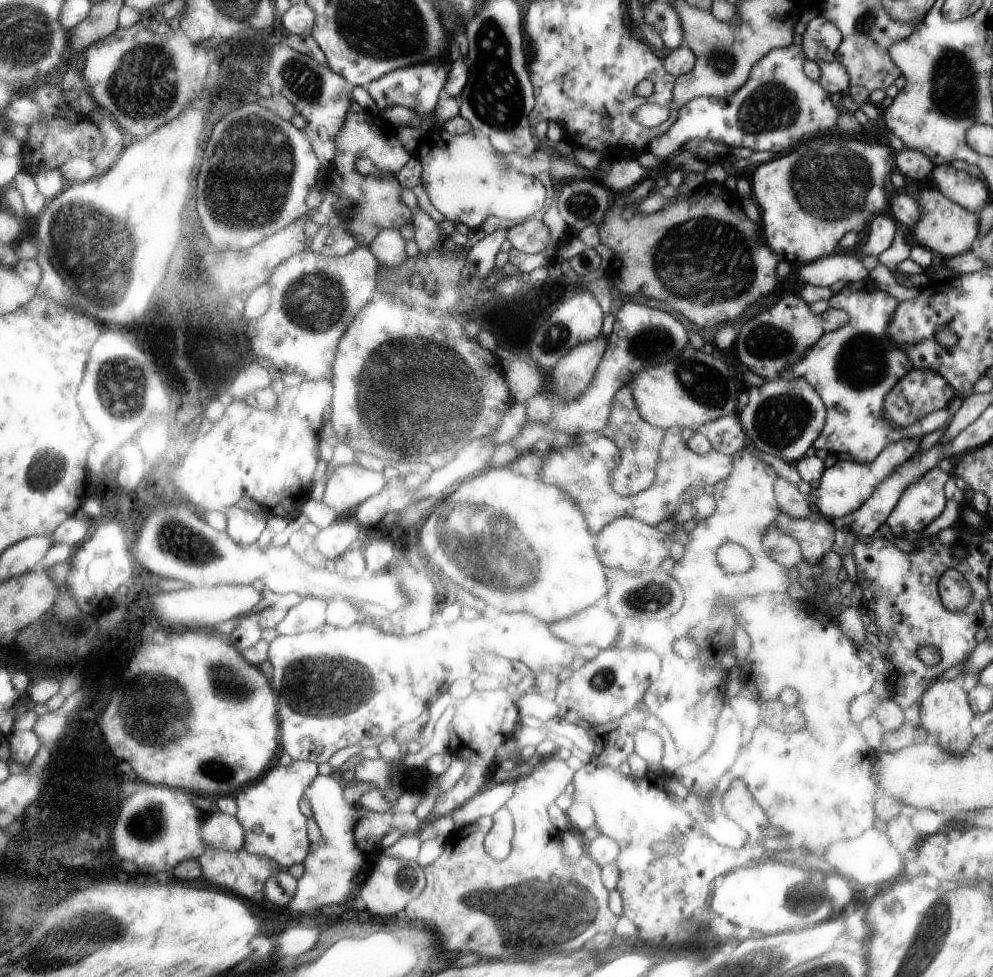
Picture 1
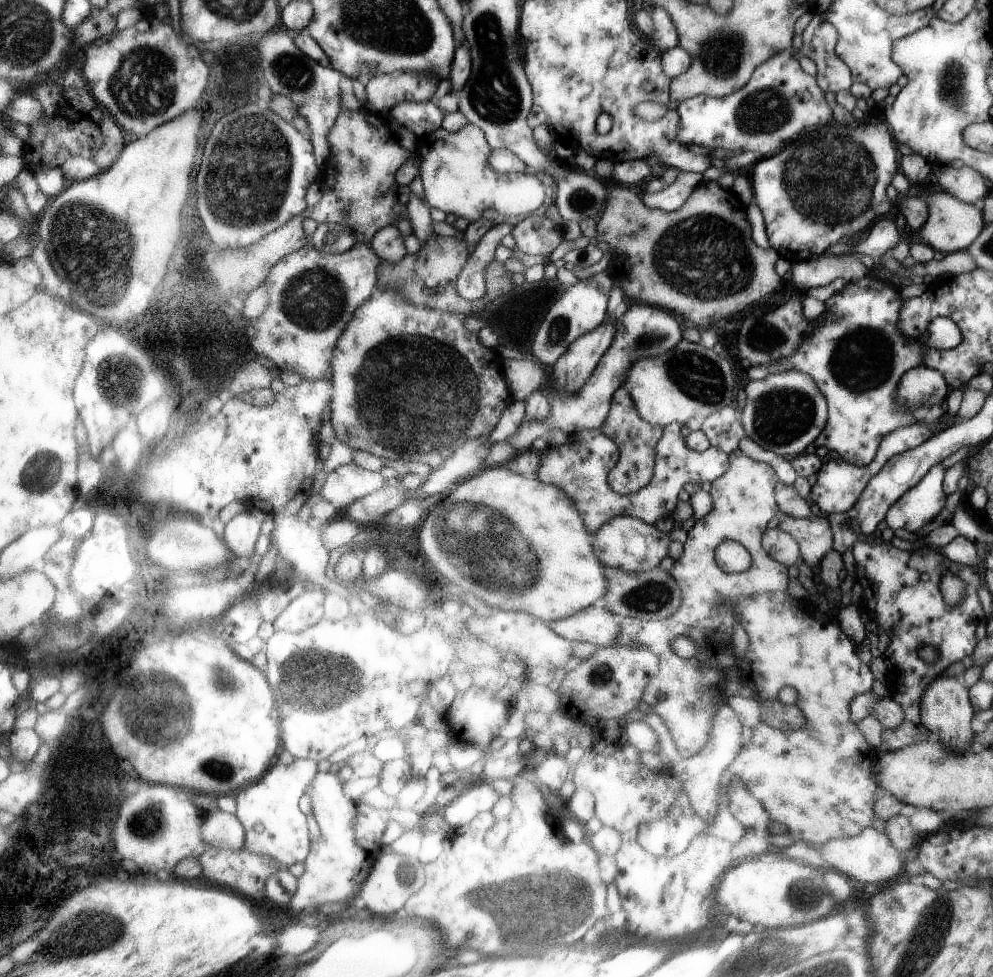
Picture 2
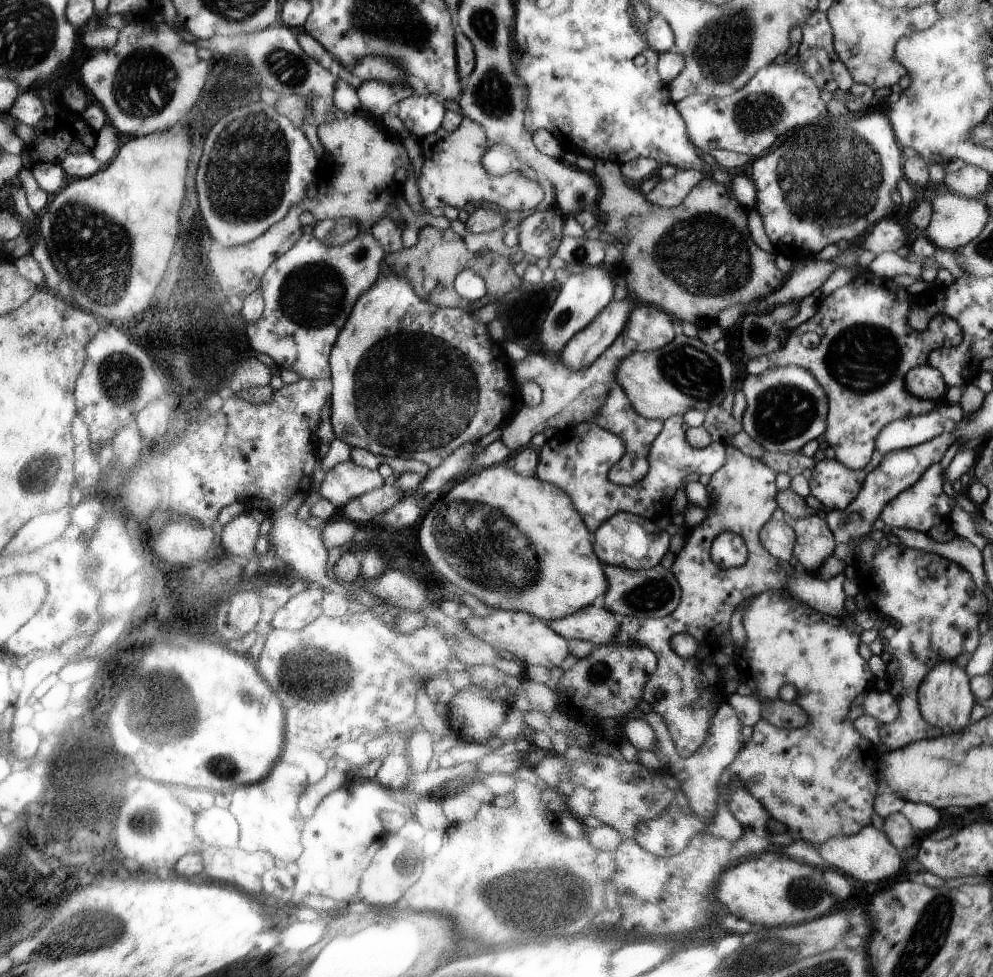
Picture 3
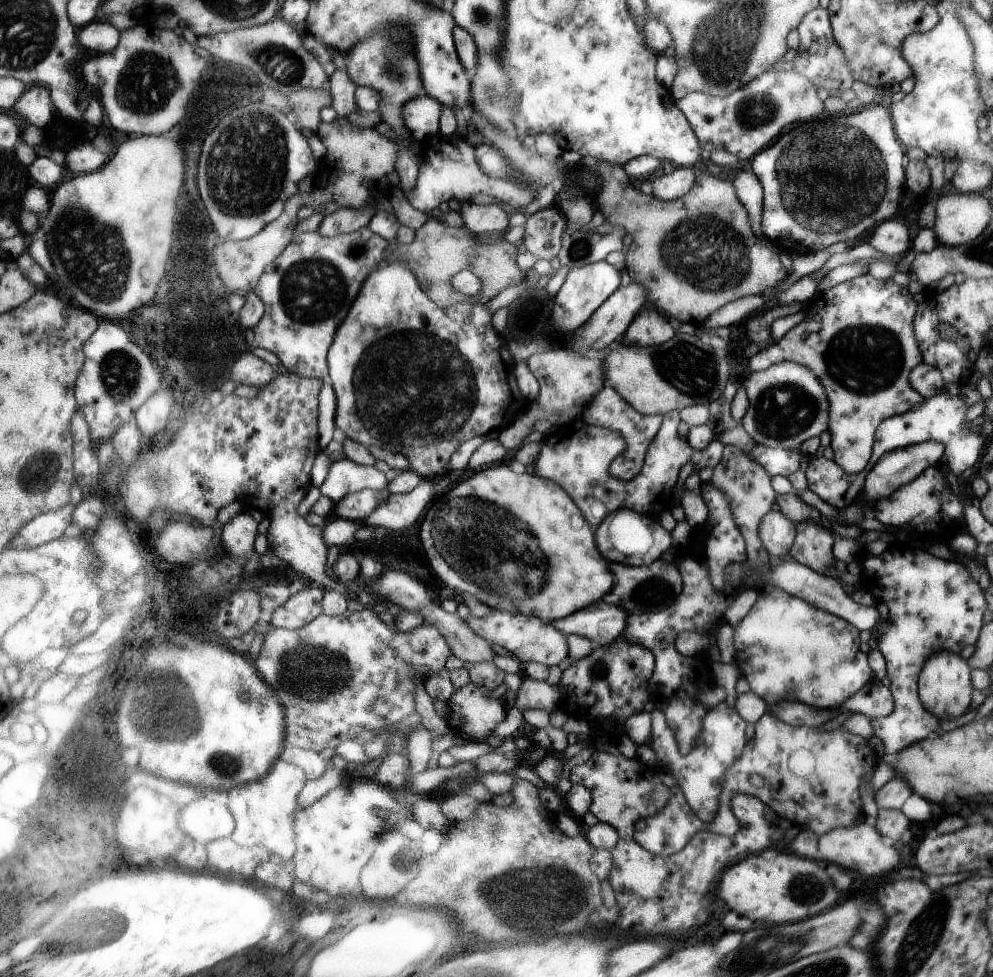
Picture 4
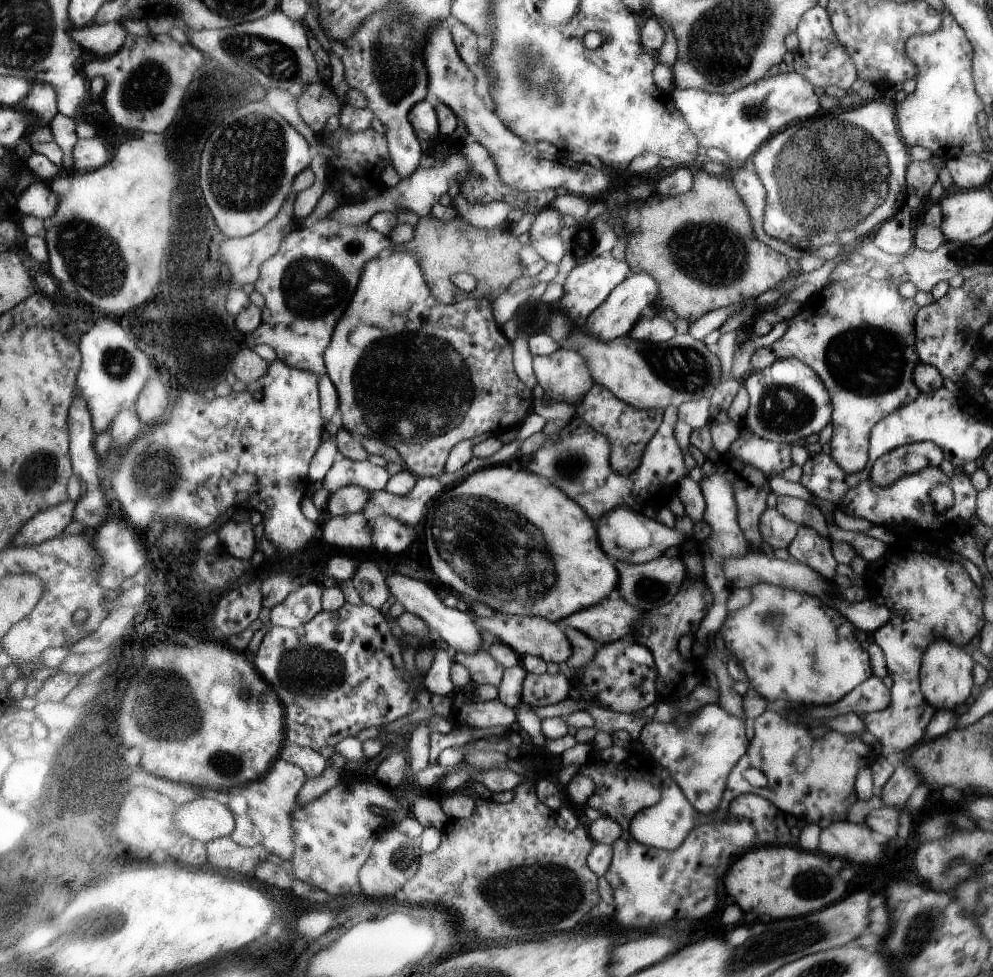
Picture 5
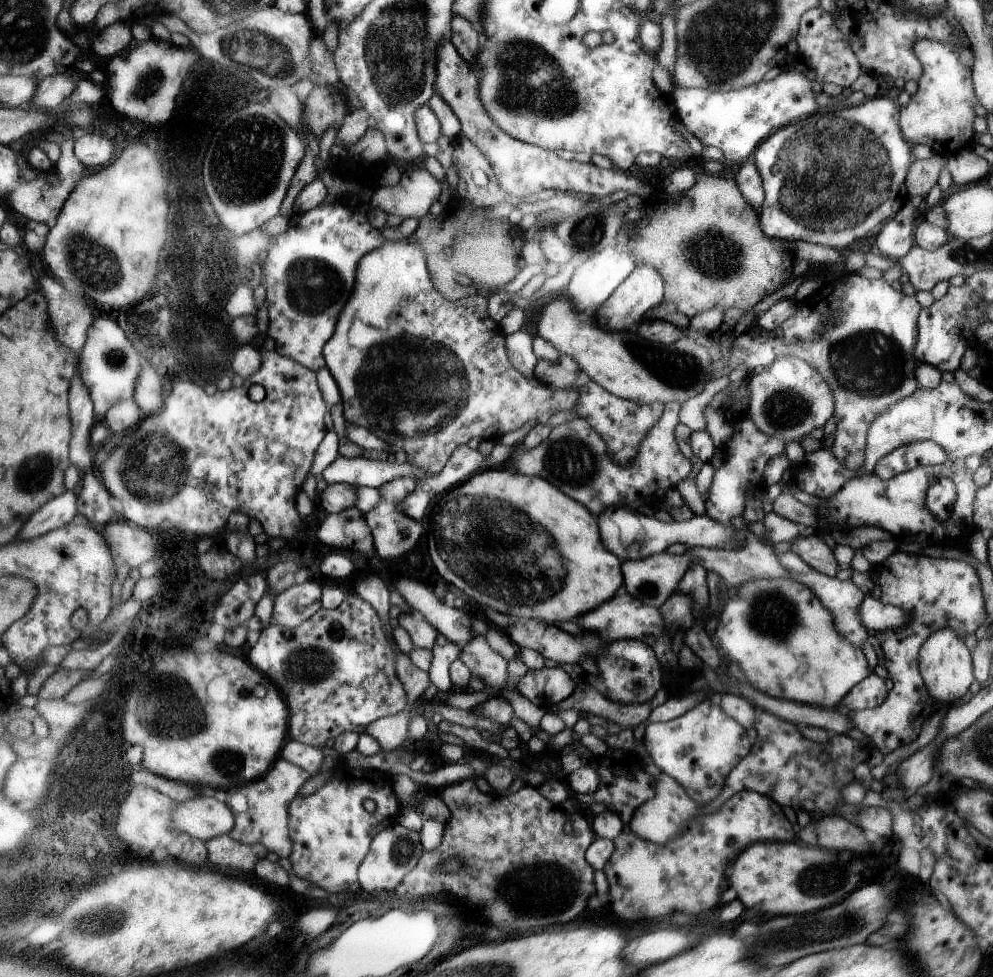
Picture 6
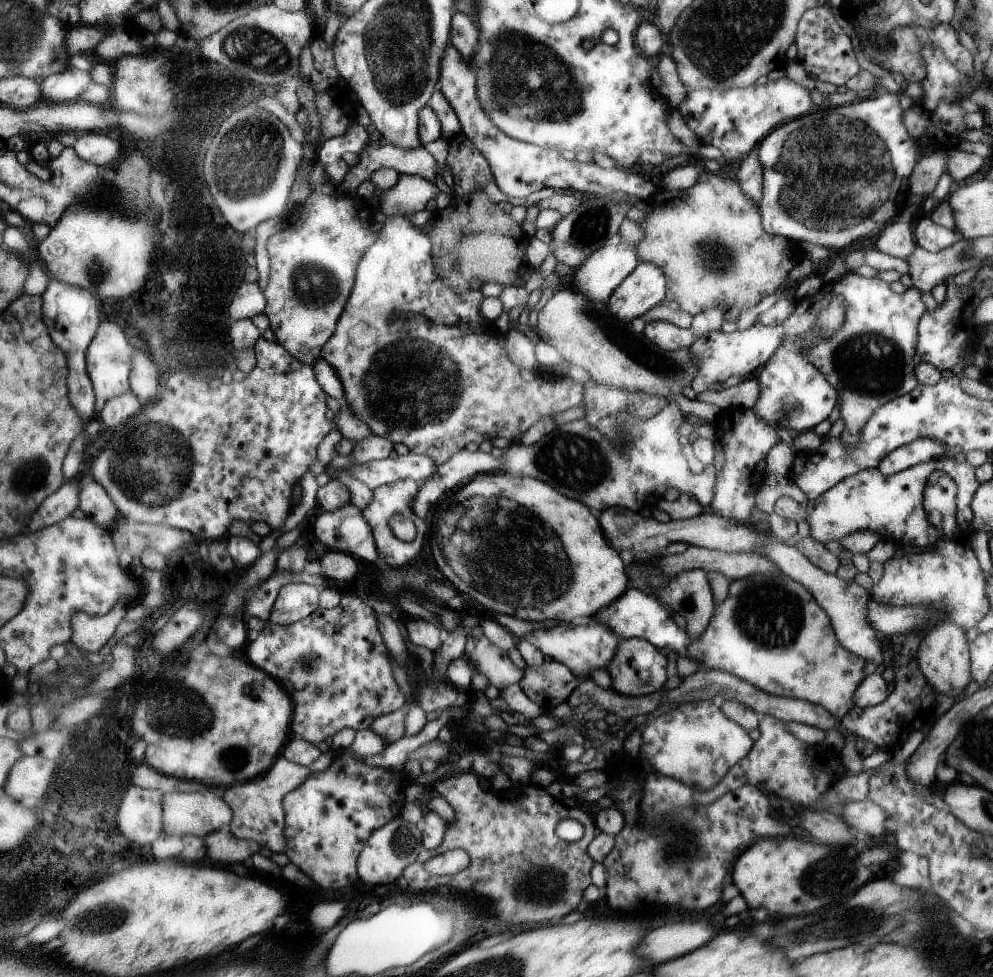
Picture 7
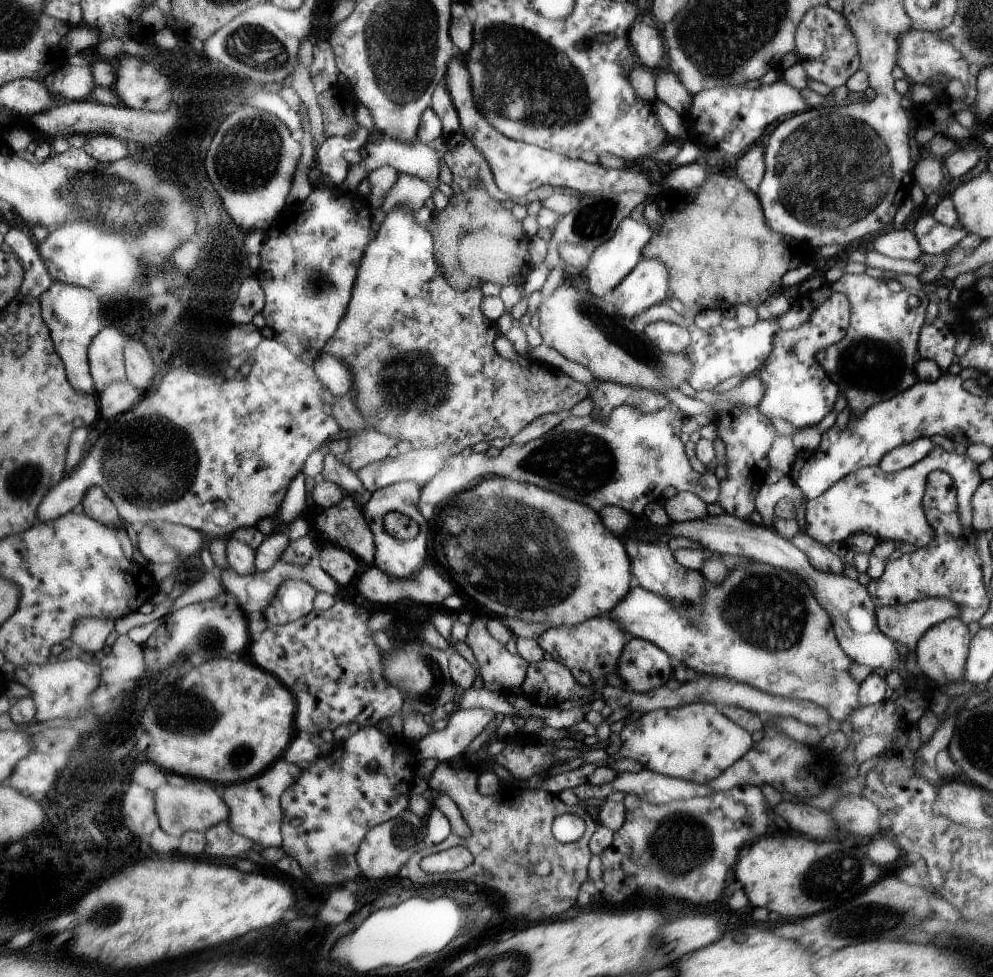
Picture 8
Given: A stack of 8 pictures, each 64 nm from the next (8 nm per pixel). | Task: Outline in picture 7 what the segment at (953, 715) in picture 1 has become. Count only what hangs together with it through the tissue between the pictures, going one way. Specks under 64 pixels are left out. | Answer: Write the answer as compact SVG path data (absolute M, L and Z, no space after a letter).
M937 622L931 626L917 648L917 674L923 674L925 680L933 686L935 694L959 696L965 684L971 682L971 658L969 658L969 638L963 626L957 622Z

